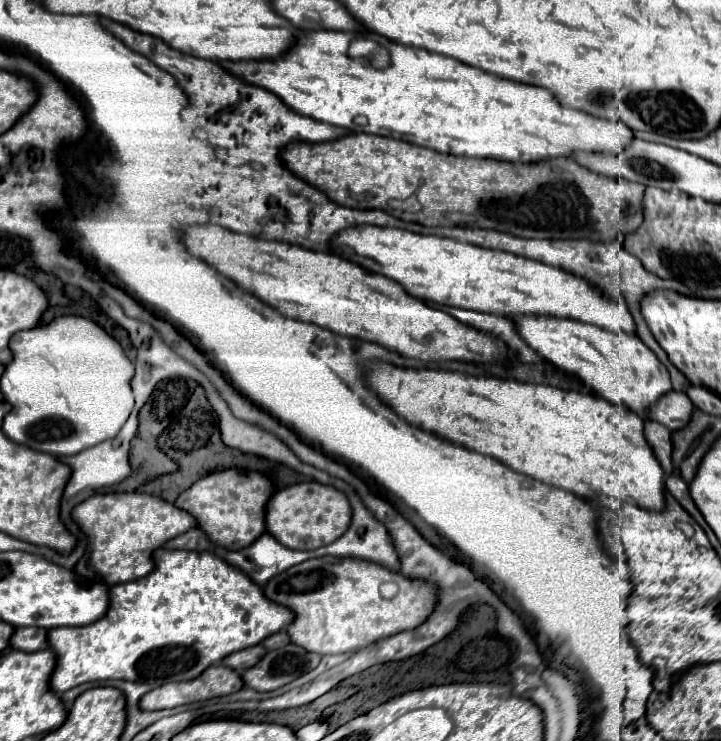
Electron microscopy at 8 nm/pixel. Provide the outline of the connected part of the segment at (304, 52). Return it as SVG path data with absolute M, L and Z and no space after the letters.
M315 30L307 32L307 40L303 40L303 44L299 44L299 48L291 52L291 56L283 56L283 60L221 62L221 66L225 66L229 72L249 84L261 86L277 94L289 108L303 116L329 122L333 126L341 126L353 132L407 140L411 144L419 144L455 156L493 158L525 164L561 156L571 158L575 152L611 152L619 156L635 138L633 130L625 122L603 120L597 116L589 116L587 112L567 108L559 104L547 88L505 80L495 74L487 74L483 70L467 66L463 62L457 62L449 56L401 46L383 36L373 36L373 40L391 54L391 64L383 70L377 70L371 66L369 58L349 58L347 48L353 38L353 32Z

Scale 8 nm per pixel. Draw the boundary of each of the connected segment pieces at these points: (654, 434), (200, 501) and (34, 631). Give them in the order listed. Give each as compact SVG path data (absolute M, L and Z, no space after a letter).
M647 420L645 422L645 436L647 436L647 442L651 444L657 460L661 462L663 470L667 474L671 474L673 472L673 460L671 460L673 440L671 440L671 430L665 428L663 424L655 422L655 420Z
M227 468L211 472L197 480L177 498L175 506L193 514L199 522L199 528L205 530L205 534L213 542L229 550L241 550L251 546L265 532L265 506L273 494L273 482L261 472L245 474L235 468Z
M15 628L11 638L11 646L23 652L37 652L45 650L47 644L47 630L45 628Z

